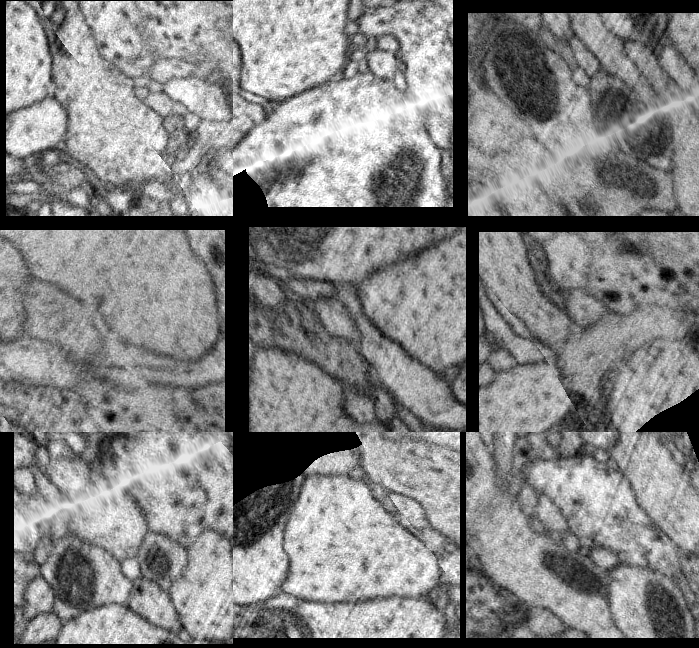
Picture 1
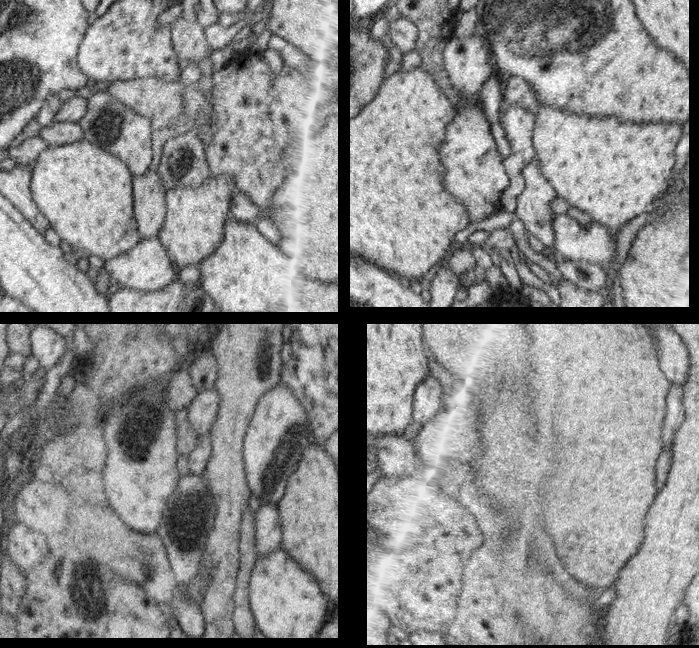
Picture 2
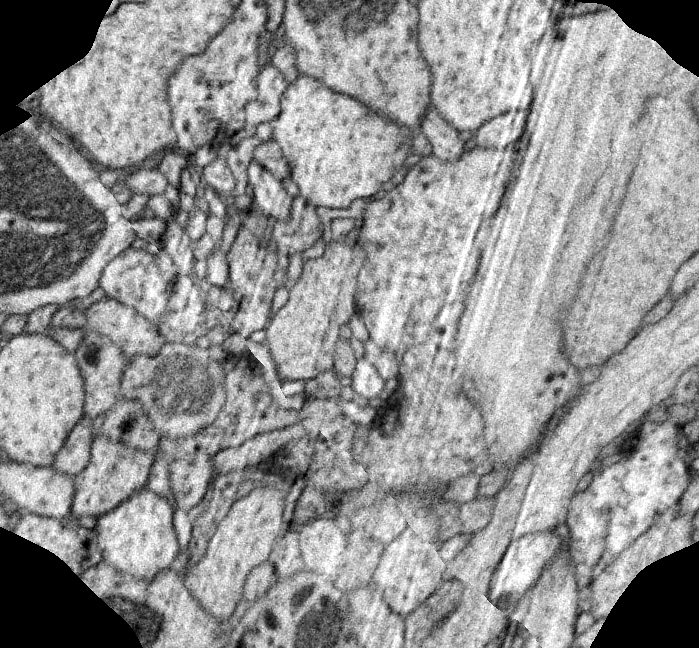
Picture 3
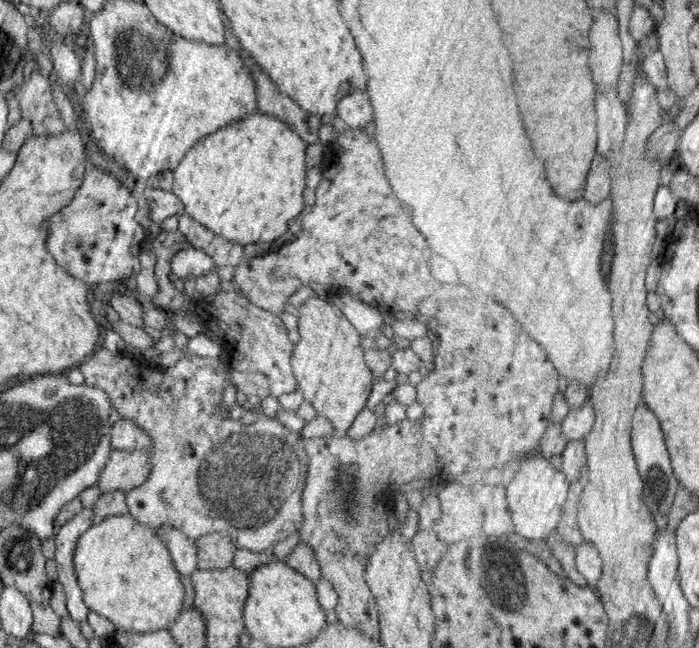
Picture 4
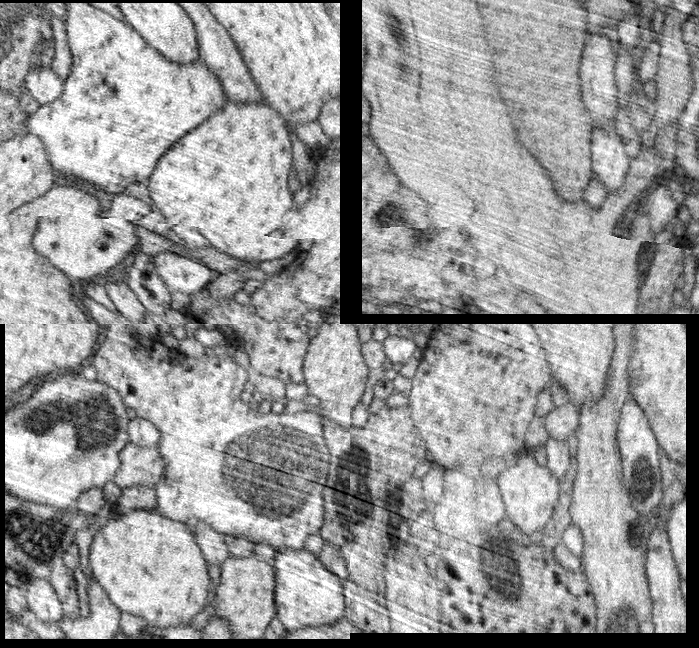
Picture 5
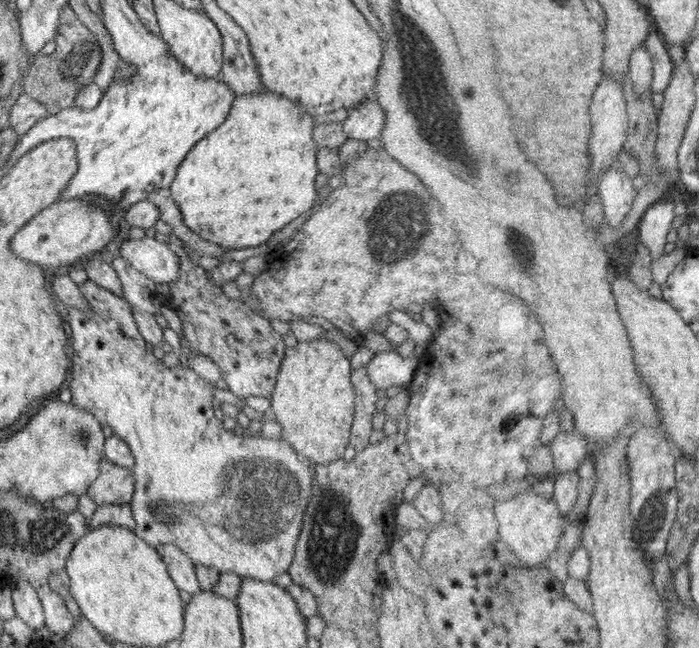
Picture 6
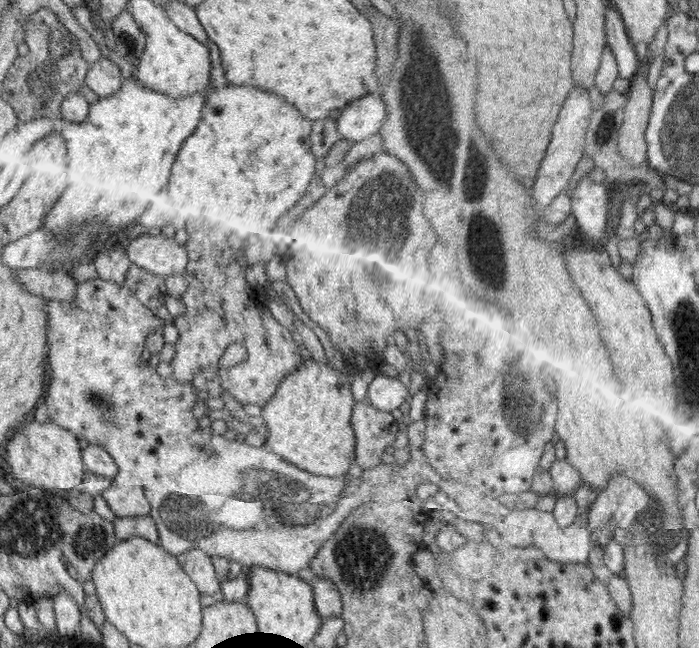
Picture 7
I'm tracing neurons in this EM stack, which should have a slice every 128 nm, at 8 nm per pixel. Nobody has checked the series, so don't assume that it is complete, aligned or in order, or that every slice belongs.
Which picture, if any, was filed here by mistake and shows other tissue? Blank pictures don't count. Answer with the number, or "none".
none

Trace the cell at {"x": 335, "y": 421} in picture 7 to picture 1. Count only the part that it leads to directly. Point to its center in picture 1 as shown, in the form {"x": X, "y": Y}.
{"x": 109, "y": 128}

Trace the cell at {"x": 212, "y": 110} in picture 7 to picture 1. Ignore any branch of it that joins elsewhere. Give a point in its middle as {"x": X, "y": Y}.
{"x": 455, "y": 303}

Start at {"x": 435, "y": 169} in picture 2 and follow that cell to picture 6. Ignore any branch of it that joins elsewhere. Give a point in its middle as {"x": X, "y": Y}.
{"x": 16, "y": 346}

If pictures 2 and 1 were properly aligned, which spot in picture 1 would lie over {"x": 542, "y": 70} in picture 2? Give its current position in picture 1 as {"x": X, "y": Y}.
{"x": 322, "y": 270}

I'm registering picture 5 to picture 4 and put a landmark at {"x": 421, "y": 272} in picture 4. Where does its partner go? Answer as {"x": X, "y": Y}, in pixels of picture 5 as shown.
{"x": 456, "y": 268}

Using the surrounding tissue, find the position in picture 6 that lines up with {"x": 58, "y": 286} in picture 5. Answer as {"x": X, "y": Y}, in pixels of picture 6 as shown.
{"x": 47, "y": 283}

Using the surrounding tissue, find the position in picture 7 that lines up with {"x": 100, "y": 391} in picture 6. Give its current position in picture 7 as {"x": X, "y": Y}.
{"x": 79, "y": 396}

